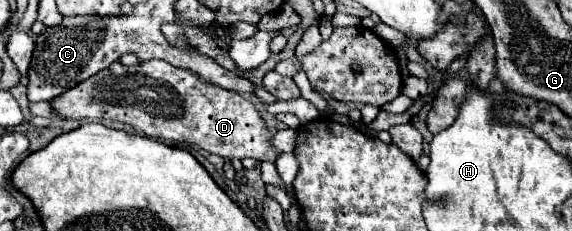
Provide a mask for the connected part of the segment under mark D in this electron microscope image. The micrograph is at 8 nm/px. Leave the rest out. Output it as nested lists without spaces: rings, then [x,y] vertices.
[[[155,58],[135,66],[113,62],[107,70],[55,98],[51,106],[63,118],[117,120],[149,138],[191,142],[225,160],[253,158],[257,162],[275,162],[279,158],[271,142],[273,132],[245,96],[203,82],[197,74]]]

